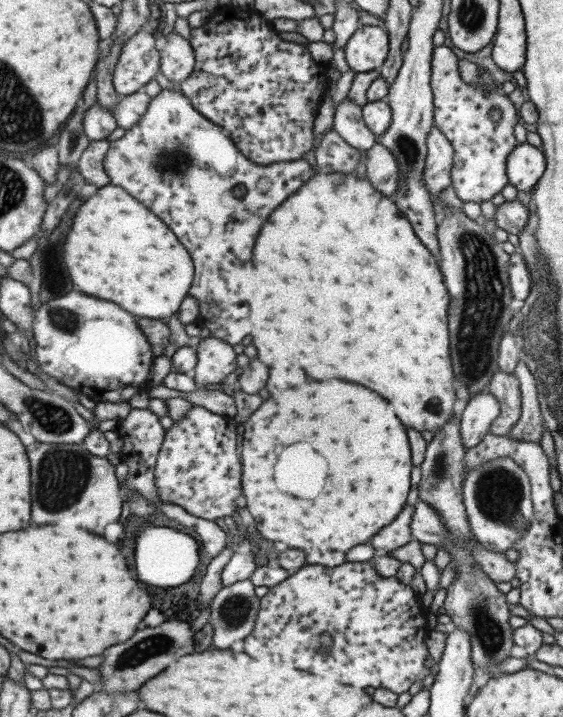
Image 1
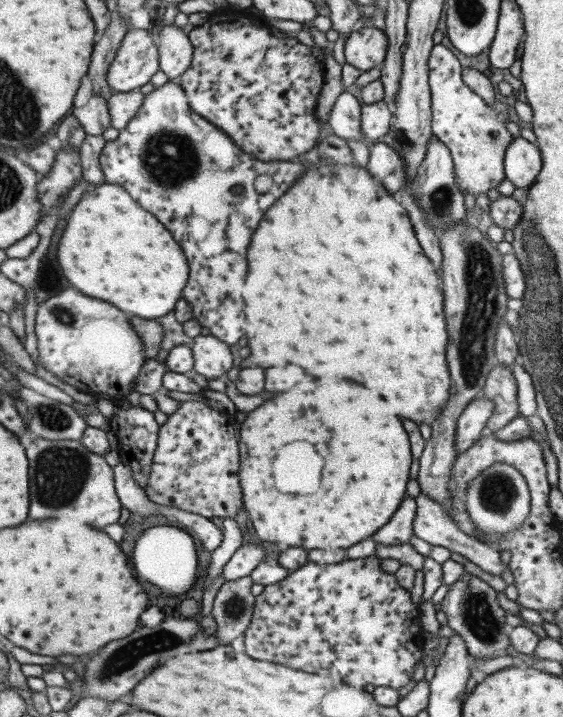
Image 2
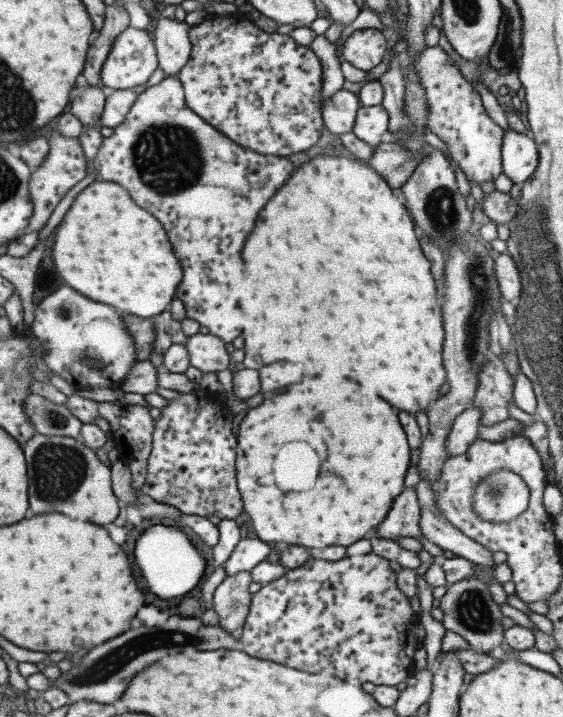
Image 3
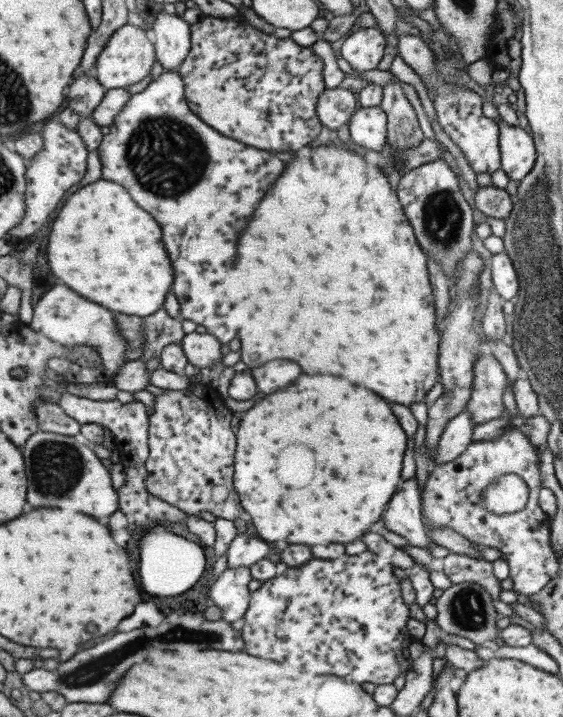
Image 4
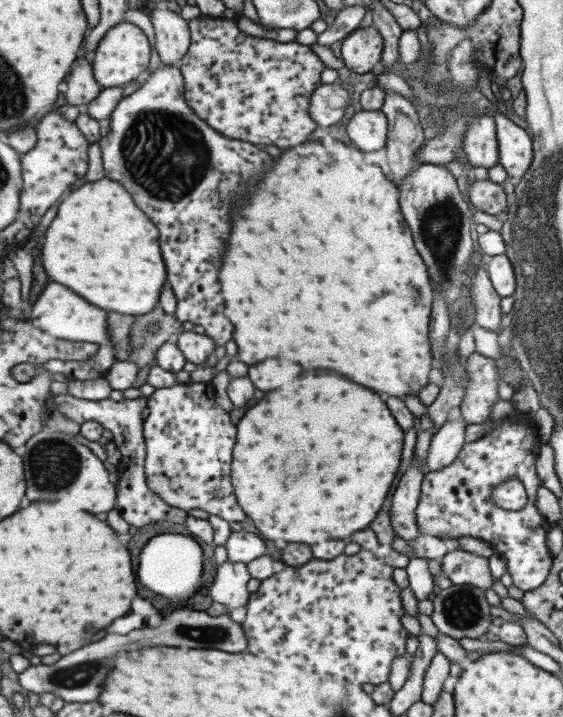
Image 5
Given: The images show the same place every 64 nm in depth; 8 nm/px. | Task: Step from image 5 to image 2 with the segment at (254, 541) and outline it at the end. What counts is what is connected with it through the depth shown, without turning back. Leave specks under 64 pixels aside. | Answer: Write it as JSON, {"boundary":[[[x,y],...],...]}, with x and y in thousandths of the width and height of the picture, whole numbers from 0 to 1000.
{"boundary":[[[439,756],[428,759],[396,788],[396,809],[417,809],[428,803],[444,803],[444,798],[469,781],[472,767],[474,764],[467,762],[467,757]]]}

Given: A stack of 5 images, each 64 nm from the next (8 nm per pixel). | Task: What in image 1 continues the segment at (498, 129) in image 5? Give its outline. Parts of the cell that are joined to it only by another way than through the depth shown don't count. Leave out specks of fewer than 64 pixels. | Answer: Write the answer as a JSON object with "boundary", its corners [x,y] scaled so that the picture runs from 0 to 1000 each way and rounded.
{"boundary":[[[936,198],[918,201],[897,223],[897,241],[902,257],[918,266],[940,266],[954,255],[968,237],[968,218],[959,206]]]}

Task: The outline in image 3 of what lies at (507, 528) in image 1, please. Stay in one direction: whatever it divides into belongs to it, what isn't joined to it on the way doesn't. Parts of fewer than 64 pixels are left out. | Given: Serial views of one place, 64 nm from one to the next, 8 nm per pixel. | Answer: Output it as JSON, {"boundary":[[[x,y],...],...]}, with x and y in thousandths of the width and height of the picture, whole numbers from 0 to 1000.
{"boundary":[[[901,654],[865,660],[840,682],[840,714],[858,728],[904,728],[931,715],[936,703],[936,676]]]}

